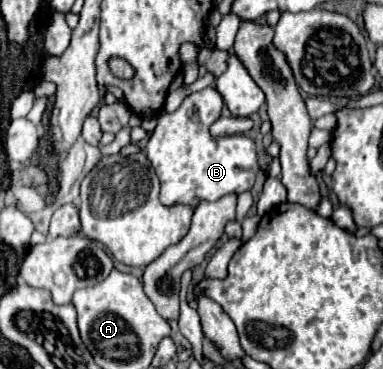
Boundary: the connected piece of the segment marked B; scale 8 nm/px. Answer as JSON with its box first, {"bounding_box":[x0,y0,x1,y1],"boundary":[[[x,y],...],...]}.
{"bounding_box":[146,87,260,205],"boundary":[[[214,87],[192,93],[174,113],[158,117],[158,125],[148,139],[146,155],[160,179],[162,205],[190,205],[200,201],[216,201],[230,193],[250,191],[260,171],[256,145],[252,141],[214,141],[210,125],[222,111],[222,95]]]}

